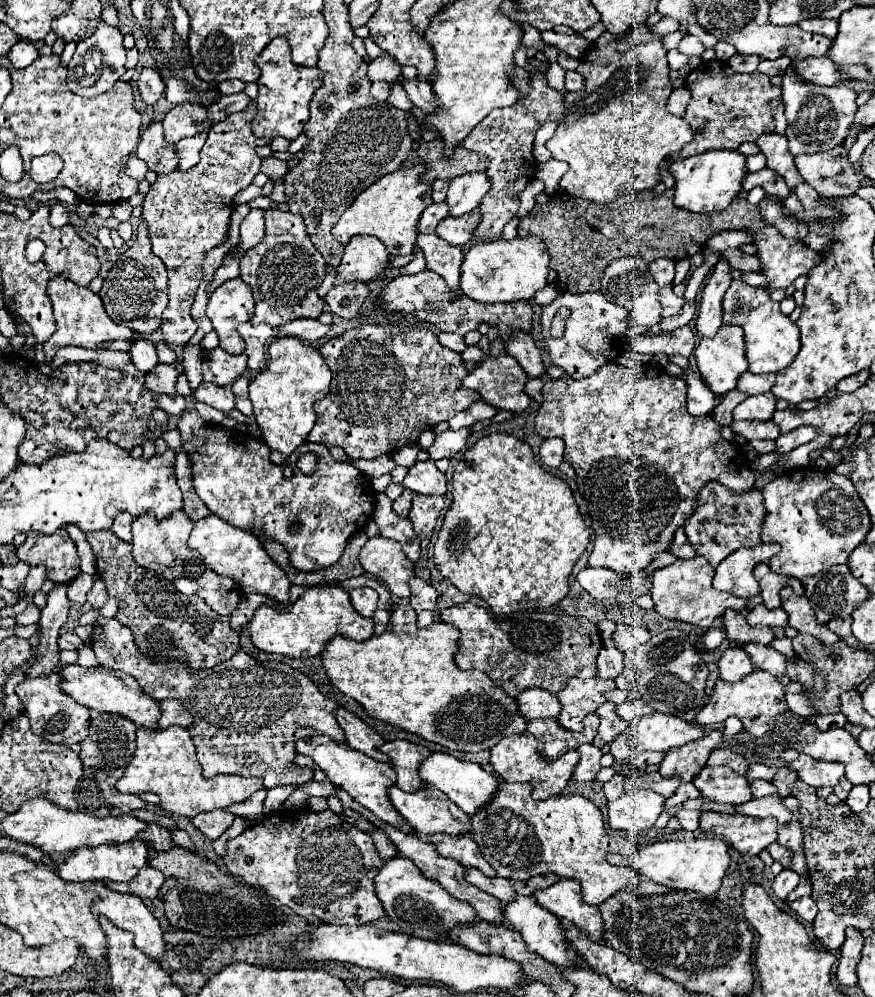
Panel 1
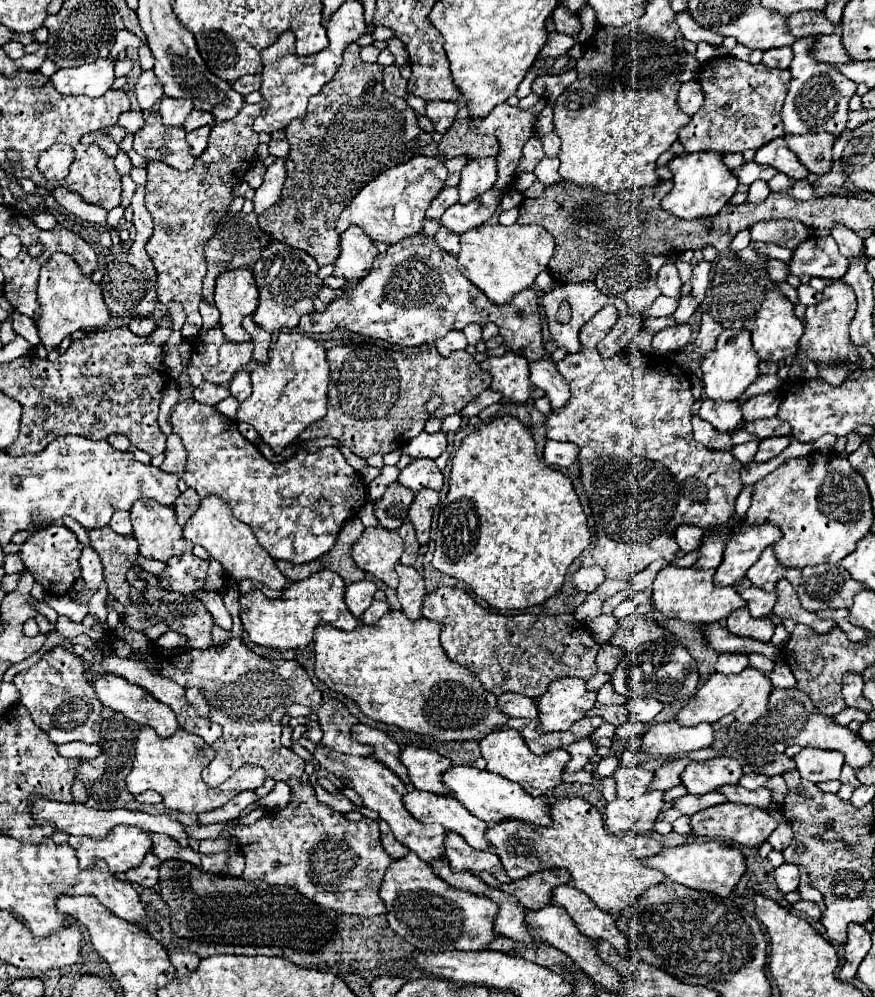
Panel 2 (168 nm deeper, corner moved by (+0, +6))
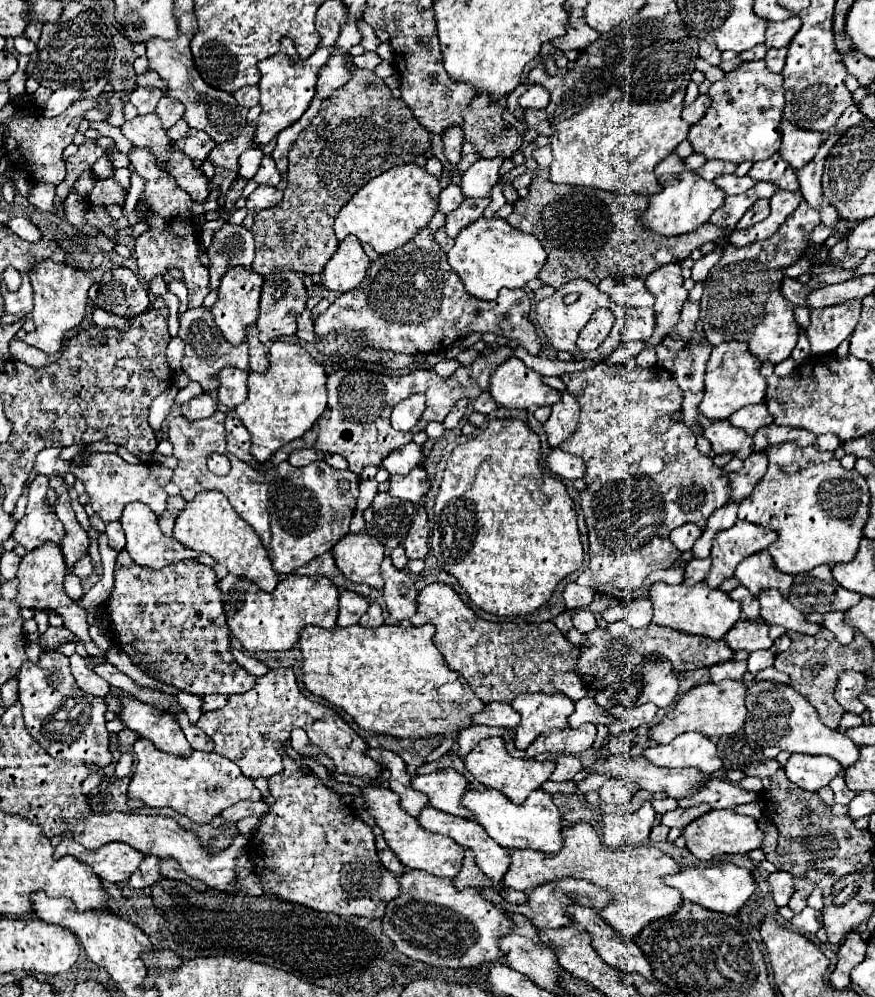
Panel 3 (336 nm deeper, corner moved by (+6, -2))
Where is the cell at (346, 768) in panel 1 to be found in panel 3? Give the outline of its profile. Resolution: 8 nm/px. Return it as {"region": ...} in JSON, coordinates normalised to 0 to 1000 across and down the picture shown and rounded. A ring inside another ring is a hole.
{"region":[[[419,787],[413,791],[413,799],[417,803],[417,813],[429,821],[429,825],[435,829],[438,840],[442,848],[449,852],[449,856],[456,860],[456,864],[467,872],[483,872],[499,880],[513,880],[518,882],[527,872],[529,862],[529,850],[522,848],[511,838],[495,838],[488,836],[477,827],[477,821],[463,815],[456,809],[456,797],[438,787]]]}

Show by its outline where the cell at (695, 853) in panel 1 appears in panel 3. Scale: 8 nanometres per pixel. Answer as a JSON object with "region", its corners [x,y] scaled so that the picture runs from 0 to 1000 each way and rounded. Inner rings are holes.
{"region":[[[822,864],[822,866],[808,868],[808,870],[778,870],[776,876],[760,880],[760,886],[765,890],[774,890],[783,904],[790,904],[806,912],[831,916],[831,918],[840,918],[863,894],[863,884],[861,884],[858,876],[849,870],[842,870],[831,864]]]}

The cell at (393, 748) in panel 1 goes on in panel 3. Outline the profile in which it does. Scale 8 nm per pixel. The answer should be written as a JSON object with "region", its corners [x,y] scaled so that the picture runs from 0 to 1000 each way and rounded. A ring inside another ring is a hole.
{"region":[[[506,771],[488,777],[472,777],[470,787],[490,799],[493,809],[522,819],[538,819],[536,813],[527,807],[527,797],[536,785],[522,773]]]}

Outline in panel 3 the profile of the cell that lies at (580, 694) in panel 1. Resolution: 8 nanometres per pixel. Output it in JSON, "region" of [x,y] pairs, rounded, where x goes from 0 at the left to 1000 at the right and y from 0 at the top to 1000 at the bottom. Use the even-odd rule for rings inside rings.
{"region":[[[632,695],[595,697],[584,705],[584,709],[595,717],[595,725],[589,731],[589,749],[602,751],[618,735],[648,731],[648,721],[657,711],[657,705],[643,695]]]}

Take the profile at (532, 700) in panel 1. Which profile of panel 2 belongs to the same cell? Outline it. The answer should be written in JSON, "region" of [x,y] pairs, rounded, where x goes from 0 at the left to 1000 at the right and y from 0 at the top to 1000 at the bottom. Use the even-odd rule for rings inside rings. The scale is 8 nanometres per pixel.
{"region":[[[575,695],[568,699],[570,713],[579,719],[614,719],[614,707],[611,701],[595,699],[591,695]]]}

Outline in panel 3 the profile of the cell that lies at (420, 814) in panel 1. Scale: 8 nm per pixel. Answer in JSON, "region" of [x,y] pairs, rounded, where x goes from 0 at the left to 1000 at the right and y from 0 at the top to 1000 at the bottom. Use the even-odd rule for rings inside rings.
{"region":[[[486,809],[479,819],[477,819],[477,825],[486,831],[486,834],[493,834],[493,836],[504,836],[504,838],[511,838],[515,840],[520,846],[525,846],[527,850],[531,852],[538,852],[541,858],[543,858],[543,868],[557,878],[561,880],[563,884],[573,886],[579,870],[582,870],[582,856],[568,848],[557,836],[554,831],[550,831],[547,825],[543,825],[541,821],[527,821],[527,819],[520,819],[520,817],[513,817],[509,813],[502,813],[502,811],[495,811],[495,809]]]}

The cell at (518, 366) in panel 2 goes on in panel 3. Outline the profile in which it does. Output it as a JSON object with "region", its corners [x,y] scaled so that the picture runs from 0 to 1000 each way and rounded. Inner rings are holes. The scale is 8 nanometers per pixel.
{"region":[[[584,358],[579,360],[563,376],[561,376],[561,386],[559,386],[559,394],[561,398],[577,410],[605,410],[609,408],[618,408],[618,406],[634,406],[641,396],[639,392],[630,390],[627,386],[623,386],[618,382],[618,376],[611,374],[609,370],[605,370],[595,360]]]}

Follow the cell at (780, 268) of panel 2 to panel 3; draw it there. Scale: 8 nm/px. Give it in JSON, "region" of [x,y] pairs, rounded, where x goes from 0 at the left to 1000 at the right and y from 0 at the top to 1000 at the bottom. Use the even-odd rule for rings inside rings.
{"region":[[[897,278],[897,280],[893,282],[893,294],[895,294],[897,300],[902,300],[906,306],[920,306],[922,292],[920,292],[920,288],[918,288],[911,280]]]}

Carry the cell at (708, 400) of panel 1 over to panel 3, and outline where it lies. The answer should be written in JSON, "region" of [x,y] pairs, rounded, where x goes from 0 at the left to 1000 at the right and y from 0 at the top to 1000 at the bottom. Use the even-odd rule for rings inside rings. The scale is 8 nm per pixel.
{"region":[[[833,420],[817,422],[810,428],[806,428],[803,438],[808,442],[813,442],[813,450],[817,454],[838,452],[845,460],[854,460],[861,454],[858,438],[849,430],[842,430],[842,428],[833,426]]]}

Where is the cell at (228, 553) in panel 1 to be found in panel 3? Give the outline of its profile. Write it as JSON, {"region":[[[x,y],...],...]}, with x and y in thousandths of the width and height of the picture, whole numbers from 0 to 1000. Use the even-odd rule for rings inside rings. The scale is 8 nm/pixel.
{"region":[[[234,492],[223,501],[214,503],[214,509],[209,511],[209,515],[205,515],[200,523],[198,539],[211,549],[243,559],[243,563],[257,567],[262,575],[289,583],[301,593],[310,595],[319,585],[319,577],[312,573],[312,567],[294,535],[266,513],[259,498],[250,492]]]}

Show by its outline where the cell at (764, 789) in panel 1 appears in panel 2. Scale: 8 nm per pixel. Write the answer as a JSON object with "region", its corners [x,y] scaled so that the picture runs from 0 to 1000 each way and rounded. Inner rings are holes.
{"region":[[[854,775],[854,777],[847,779],[845,787],[854,789],[854,791],[865,791],[865,789],[872,789],[877,781],[879,781],[879,779],[877,779],[877,777],[870,777],[870,775]]]}

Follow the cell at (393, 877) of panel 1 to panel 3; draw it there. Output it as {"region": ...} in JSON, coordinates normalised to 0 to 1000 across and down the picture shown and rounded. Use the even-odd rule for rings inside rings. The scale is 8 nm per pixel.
{"region":[[[465,872],[461,878],[454,880],[454,884],[458,888],[458,894],[449,904],[445,904],[438,918],[438,934],[451,946],[454,954],[495,970],[518,970],[518,972],[543,970],[575,960],[575,956],[570,954],[570,940],[582,936],[586,932],[586,926],[573,912],[561,908],[561,904],[552,902],[545,892],[522,894],[515,882],[497,880],[474,872]]]}

